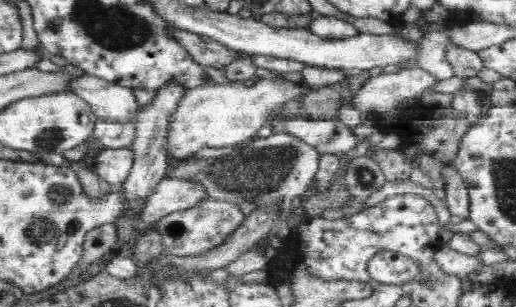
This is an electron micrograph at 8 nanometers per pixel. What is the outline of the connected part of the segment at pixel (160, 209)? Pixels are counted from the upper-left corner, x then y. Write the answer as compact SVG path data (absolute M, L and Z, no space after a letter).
M164 178L156 188L156 194L148 200L144 216L140 220L140 230L152 226L153 220L161 219L173 212L190 210L206 200L210 200L208 187L192 178Z

